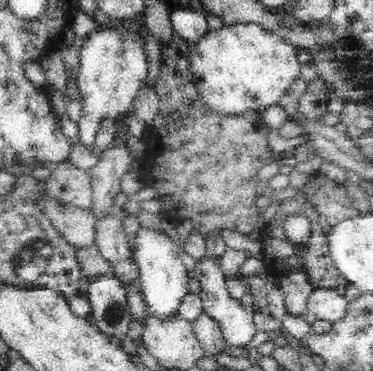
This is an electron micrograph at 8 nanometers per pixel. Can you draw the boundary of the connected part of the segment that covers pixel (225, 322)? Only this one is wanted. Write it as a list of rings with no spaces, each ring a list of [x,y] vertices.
[[[205,256],[203,260],[196,262],[192,276],[200,282],[202,289],[199,295],[203,303],[205,315],[211,317],[214,323],[218,325],[223,337],[225,337],[225,341],[232,346],[245,346],[249,344],[257,331],[253,319],[251,319],[251,311],[245,310],[241,306],[242,302],[237,302],[237,300],[231,298],[229,290],[225,287],[227,278],[224,277],[221,271],[219,261]]]

